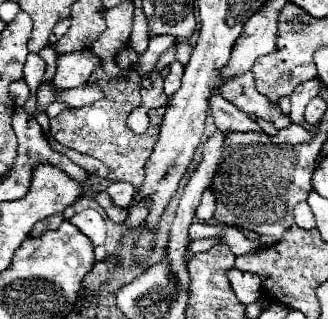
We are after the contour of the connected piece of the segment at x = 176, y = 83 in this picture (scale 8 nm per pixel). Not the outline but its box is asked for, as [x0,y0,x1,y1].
[164,61,184,97]

